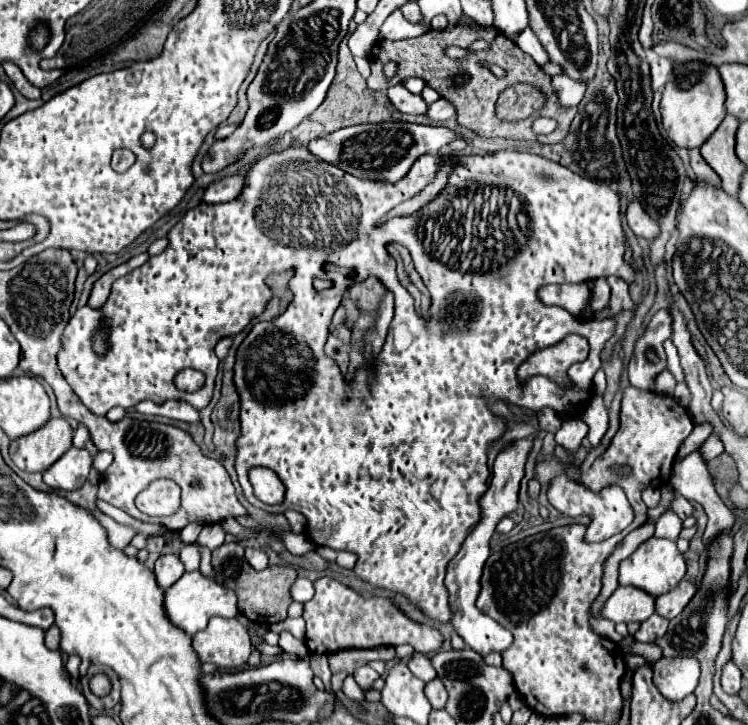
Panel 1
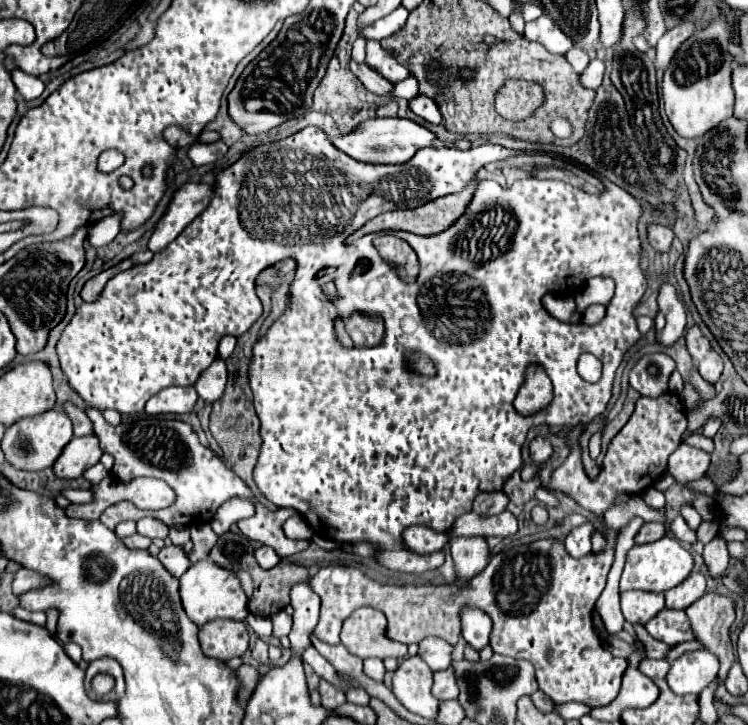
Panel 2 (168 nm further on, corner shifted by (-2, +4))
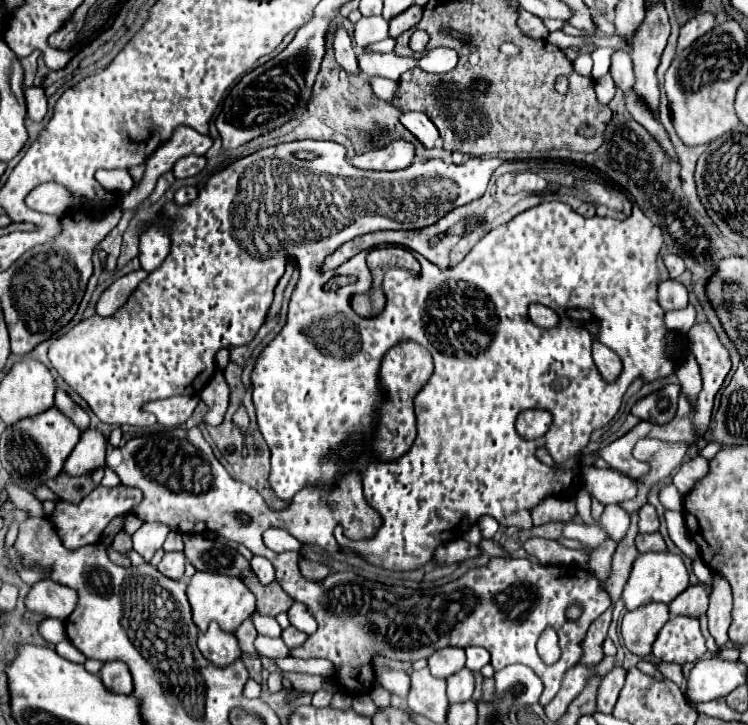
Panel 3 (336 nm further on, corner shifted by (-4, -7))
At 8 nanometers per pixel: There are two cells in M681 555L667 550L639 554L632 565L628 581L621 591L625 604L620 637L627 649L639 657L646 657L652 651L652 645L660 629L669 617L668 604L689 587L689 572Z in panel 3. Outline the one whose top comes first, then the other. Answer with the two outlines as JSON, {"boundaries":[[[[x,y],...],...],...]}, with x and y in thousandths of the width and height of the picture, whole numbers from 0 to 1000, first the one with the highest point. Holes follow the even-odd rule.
{"boundaries":[[[[894,759],[854,764],[845,779],[841,799],[830,815],[836,841],[846,843],[857,834],[872,830],[894,833],[906,823],[921,810],[921,789],[912,772],[910,766],[904,766]]],[[[872,830],[836,844],[830,857],[832,887],[854,906],[869,903],[877,877],[897,850],[893,833]]]]}

